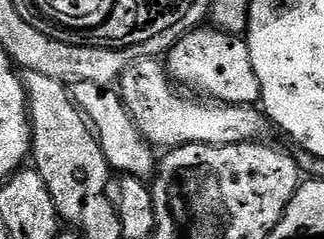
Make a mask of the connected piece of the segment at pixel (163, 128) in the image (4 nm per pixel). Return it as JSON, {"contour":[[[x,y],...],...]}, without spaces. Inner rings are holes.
{"contour":[[[150,58],[133,62],[130,68],[126,68],[118,83],[118,93],[128,114],[136,121],[140,135],[153,147],[175,148],[189,146],[191,142],[201,142],[207,146],[229,146],[258,142],[269,137],[267,134],[270,123],[263,109],[255,105],[225,106],[215,100],[201,100],[199,97],[189,96],[174,88],[167,69],[158,63],[159,61]]]}

